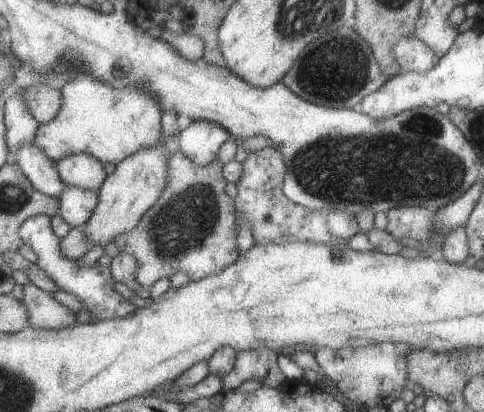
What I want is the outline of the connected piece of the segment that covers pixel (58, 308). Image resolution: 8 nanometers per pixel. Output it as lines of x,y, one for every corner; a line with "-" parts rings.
32,282
23,286
25,289
23,301
31,313
29,321
32,326
60,329
78,324
78,315
60,301
56,301
52,293
36,287

